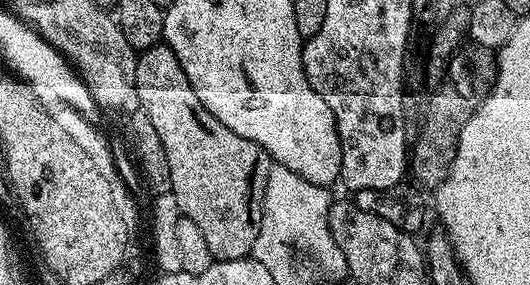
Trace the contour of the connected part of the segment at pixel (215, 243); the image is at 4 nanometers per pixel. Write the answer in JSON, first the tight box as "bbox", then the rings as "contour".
{"bbox":[135,42,273,260],"contour":[[[166,42],[154,44],[152,48],[138,53],[135,100],[138,107],[149,114],[149,122],[153,122],[161,138],[161,146],[165,146],[165,158],[169,158],[171,193],[177,198],[181,215],[201,229],[205,243],[209,245],[209,254],[215,260],[248,259],[253,242],[257,242],[257,230],[261,230],[265,182],[269,182],[269,170],[273,163],[267,151],[257,142],[241,138],[241,134],[233,134],[229,126],[217,122],[217,118],[201,106],[197,90],[193,90],[185,70],[181,70],[181,62],[177,62],[177,54],[173,54]]]}

